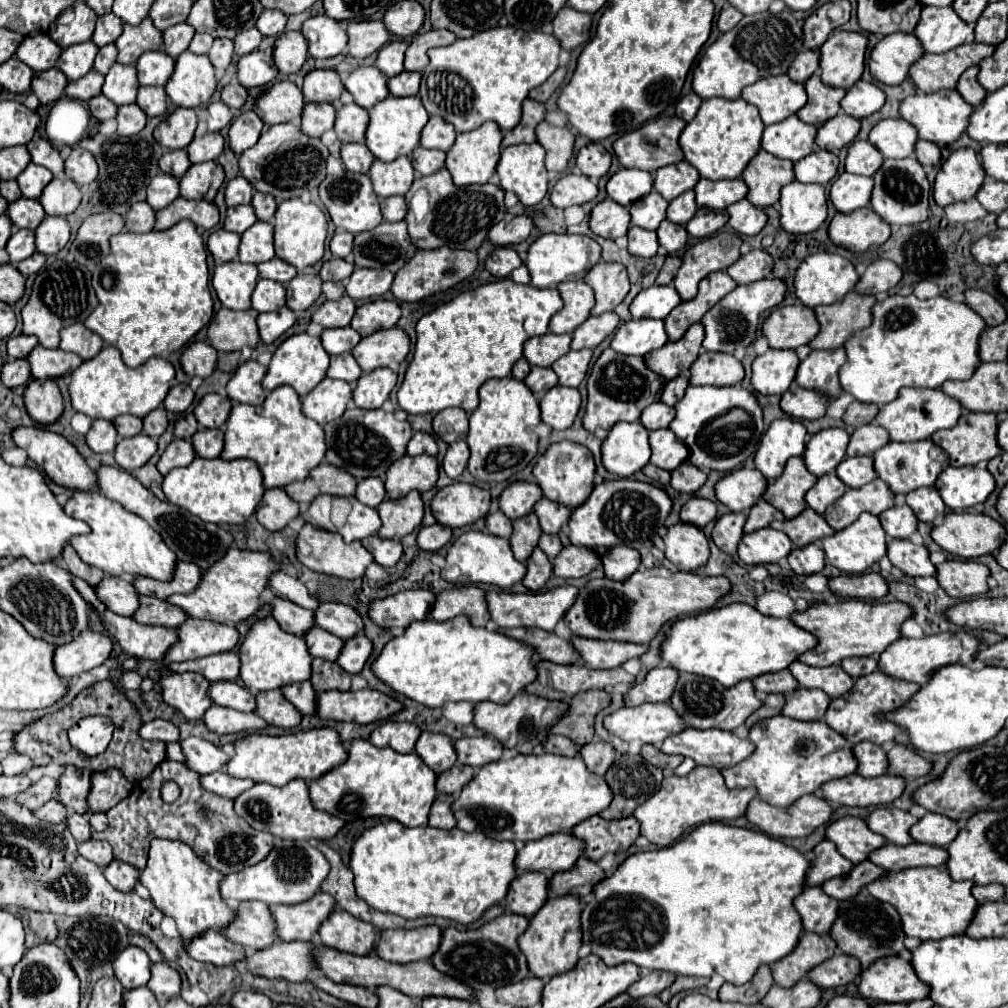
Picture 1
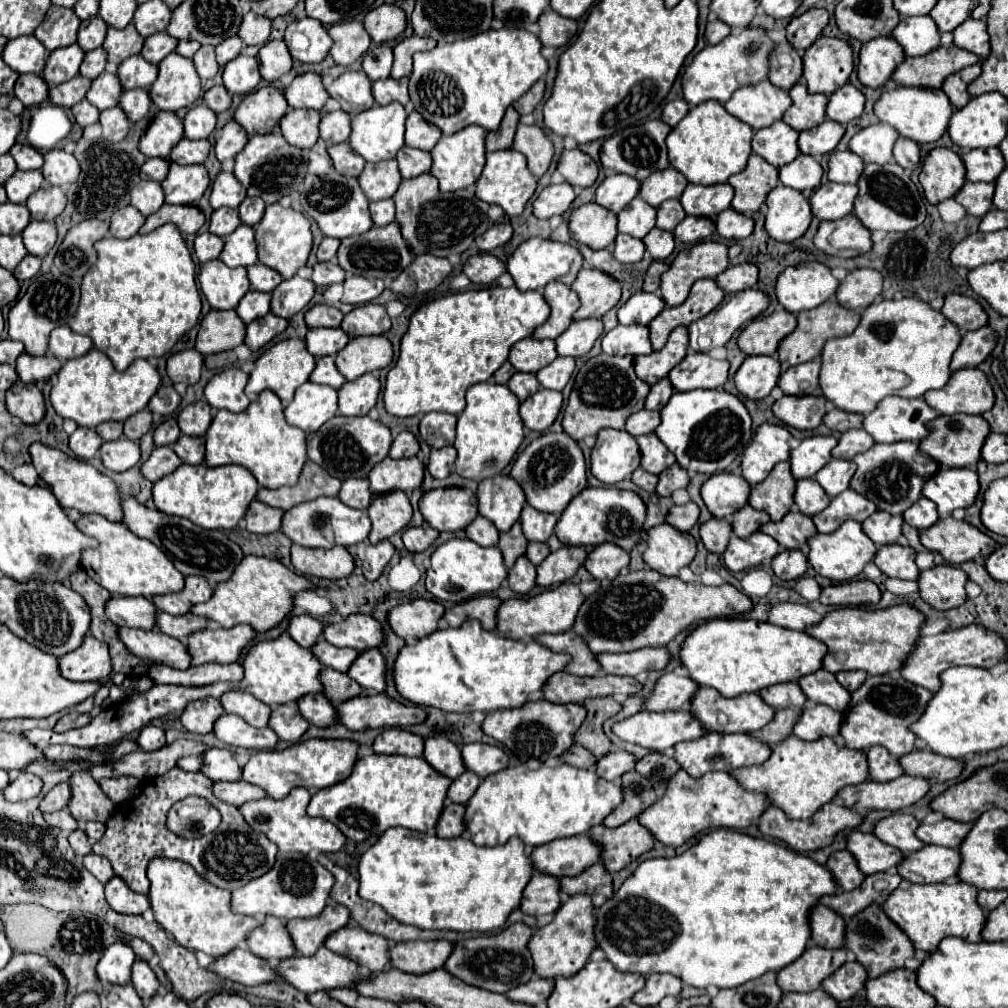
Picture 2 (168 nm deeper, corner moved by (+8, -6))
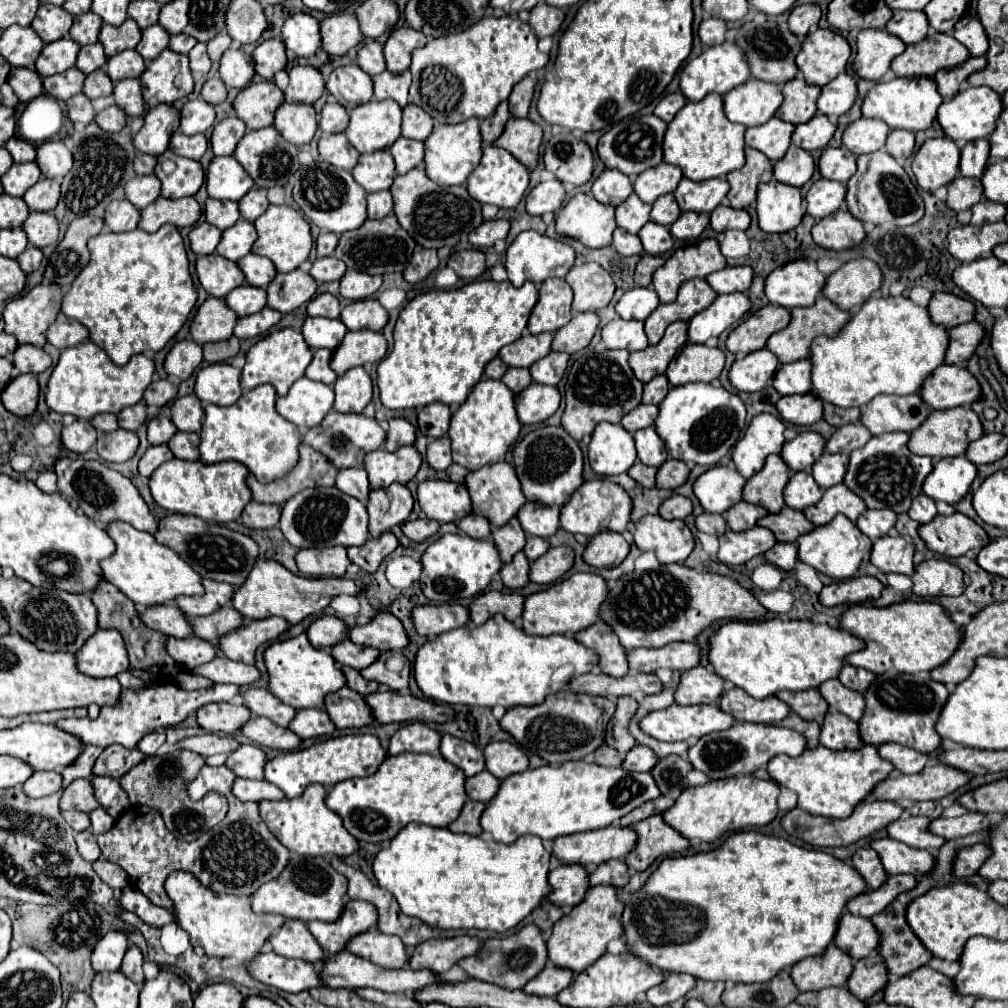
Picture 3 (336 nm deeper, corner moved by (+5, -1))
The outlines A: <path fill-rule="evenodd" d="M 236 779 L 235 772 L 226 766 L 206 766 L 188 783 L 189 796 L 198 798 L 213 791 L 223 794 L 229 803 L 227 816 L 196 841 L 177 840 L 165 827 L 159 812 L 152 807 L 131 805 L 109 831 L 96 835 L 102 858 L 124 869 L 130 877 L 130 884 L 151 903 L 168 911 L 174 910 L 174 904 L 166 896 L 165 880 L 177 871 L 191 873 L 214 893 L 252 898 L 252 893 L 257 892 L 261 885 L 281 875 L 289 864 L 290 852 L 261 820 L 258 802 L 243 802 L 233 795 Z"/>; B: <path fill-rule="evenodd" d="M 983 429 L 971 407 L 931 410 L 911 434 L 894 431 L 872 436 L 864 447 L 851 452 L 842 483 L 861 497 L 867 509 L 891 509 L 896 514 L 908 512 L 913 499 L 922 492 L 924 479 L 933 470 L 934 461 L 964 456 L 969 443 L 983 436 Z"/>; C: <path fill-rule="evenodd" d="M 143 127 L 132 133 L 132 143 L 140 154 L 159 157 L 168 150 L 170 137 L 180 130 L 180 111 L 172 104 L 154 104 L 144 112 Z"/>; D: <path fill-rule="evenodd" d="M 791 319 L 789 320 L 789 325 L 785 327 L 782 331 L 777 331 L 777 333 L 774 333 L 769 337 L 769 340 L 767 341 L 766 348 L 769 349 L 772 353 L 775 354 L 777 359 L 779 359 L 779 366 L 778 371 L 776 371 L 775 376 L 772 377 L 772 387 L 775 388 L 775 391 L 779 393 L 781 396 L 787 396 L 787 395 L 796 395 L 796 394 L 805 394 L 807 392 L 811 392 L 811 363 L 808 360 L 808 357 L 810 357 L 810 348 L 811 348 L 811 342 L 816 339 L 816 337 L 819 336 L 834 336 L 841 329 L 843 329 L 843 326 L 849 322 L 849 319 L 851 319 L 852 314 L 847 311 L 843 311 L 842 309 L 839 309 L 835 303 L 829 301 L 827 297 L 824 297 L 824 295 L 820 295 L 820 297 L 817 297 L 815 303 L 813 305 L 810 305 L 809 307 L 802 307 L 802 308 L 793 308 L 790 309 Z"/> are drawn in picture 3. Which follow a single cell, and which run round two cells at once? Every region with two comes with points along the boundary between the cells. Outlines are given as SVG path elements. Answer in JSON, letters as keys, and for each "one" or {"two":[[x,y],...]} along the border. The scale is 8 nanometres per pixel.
{"A":"one","B":{"two":[[909,434],[906,441],[907,447],[914,454],[926,455],[933,461]]},"C":"one","D":{"two":[[807,359],[801,358],[780,364]]}}

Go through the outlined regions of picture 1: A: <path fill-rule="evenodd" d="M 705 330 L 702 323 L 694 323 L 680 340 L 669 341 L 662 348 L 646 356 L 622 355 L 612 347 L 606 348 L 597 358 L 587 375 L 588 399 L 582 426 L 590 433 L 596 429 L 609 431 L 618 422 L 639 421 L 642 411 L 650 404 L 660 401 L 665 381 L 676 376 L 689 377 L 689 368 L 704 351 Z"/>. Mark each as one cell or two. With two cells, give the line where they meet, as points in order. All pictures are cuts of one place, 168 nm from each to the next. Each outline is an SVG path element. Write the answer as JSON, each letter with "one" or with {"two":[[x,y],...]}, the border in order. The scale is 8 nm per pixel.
{"A":{"two":[[643,357],[644,362],[660,375],[664,381]]}}

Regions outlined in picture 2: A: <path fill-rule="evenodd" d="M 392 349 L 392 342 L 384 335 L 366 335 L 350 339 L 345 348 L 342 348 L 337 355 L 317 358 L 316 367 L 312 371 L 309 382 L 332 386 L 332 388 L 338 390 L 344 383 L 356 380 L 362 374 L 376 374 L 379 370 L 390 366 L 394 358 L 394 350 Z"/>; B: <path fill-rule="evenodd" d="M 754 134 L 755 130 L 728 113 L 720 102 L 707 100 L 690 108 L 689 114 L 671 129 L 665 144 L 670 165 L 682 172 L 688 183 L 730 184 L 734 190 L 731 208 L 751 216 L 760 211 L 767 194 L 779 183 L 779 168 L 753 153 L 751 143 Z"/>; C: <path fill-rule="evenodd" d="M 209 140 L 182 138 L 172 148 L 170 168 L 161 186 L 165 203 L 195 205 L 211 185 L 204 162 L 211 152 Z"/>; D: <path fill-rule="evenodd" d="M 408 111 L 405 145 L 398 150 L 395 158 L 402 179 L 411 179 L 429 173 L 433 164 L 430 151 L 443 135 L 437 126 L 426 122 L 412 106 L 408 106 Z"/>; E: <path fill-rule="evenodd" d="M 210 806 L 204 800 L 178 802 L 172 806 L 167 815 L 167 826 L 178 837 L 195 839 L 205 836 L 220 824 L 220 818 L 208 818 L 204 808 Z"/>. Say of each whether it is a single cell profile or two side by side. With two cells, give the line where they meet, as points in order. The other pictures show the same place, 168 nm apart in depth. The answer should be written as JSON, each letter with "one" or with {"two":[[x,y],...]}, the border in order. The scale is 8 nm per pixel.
{"A":{"two":[[335,355],[335,365],[346,381]]},"B":{"two":[[752,152],[743,168],[734,173],[727,180],[727,183]]},"C":{"two":[[171,162],[174,161],[182,165],[193,163],[203,165]]},"D":{"two":[[405,145],[417,148],[429,152]]},"E":"one"}

